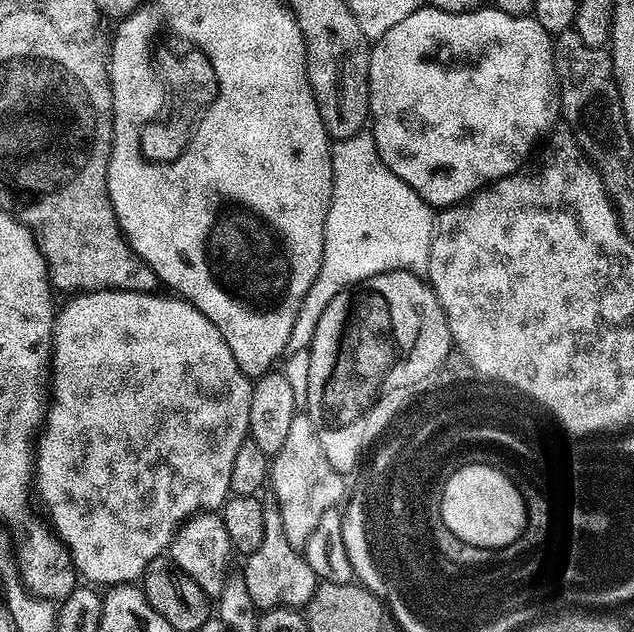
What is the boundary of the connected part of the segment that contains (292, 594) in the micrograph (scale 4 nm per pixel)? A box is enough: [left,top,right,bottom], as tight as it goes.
[242,493,318,611]

